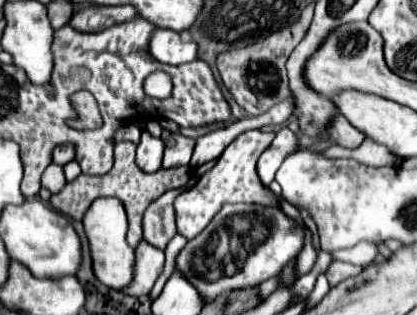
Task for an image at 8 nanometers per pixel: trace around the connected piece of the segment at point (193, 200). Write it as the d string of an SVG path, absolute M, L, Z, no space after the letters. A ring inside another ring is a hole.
M247 130L239 134L233 144L225 148L225 152L217 158L215 166L207 170L197 184L187 190L185 194L177 196L175 200L175 214L177 214L177 230L183 234L187 240L195 238L197 234L203 232L203 228L211 222L211 218L219 212L219 208L227 202L253 202L253 204L271 204L277 206L277 200L269 190L261 184L255 164L261 156L261 152L273 142L275 132L263 132L263 130Z

